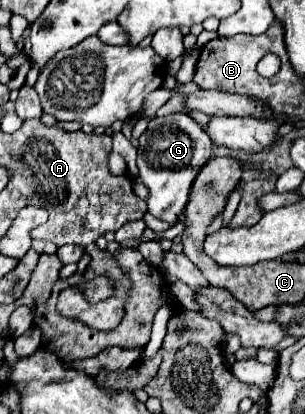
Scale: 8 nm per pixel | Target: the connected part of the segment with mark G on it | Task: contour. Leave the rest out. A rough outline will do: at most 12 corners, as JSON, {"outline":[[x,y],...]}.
{"outline":[[185,113],[149,121],[139,179],[151,215],[171,225],[213,153]]}

